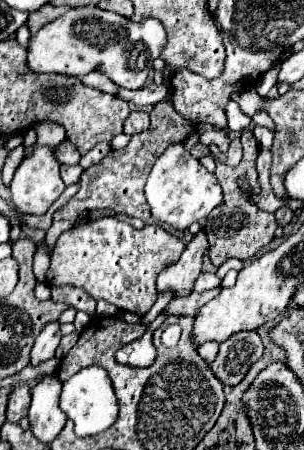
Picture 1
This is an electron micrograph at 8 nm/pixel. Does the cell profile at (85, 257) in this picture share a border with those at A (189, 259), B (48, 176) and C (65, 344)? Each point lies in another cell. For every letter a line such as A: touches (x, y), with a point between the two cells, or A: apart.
A: touches (167, 267)
B: apart
C: apart

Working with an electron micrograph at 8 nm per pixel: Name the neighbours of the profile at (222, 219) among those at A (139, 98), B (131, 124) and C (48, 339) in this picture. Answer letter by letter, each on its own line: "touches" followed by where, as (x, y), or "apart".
A: apart
B: apart
C: apart

